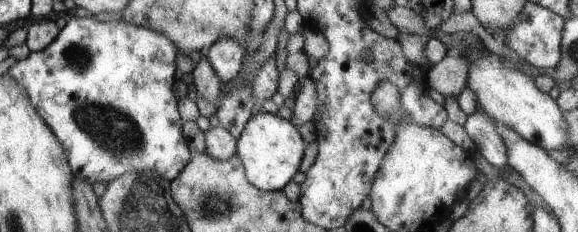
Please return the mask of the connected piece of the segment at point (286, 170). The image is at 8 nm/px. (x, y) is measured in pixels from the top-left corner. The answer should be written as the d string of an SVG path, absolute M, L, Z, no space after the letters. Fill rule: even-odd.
M262 110L255 113L237 139L235 155L244 166L248 181L260 191L283 191L285 185L299 172L305 145L298 127L278 115Z

